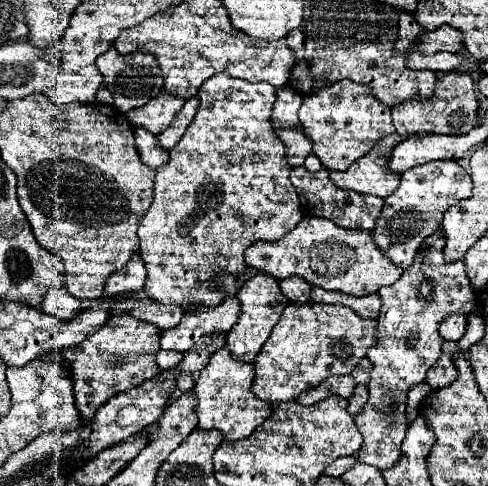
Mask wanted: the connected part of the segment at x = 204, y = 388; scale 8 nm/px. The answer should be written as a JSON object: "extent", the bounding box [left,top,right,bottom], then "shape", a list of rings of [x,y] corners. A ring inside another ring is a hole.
{"extent":[193,346,273,440],"shape":[[[227,346],[221,348],[221,352],[215,352],[209,358],[209,364],[199,372],[193,388],[197,396],[195,414],[199,418],[199,428],[219,430],[225,436],[225,440],[241,440],[247,438],[261,424],[261,420],[267,420],[273,406],[253,396],[251,392],[253,378],[255,378],[253,364],[235,360]]]}

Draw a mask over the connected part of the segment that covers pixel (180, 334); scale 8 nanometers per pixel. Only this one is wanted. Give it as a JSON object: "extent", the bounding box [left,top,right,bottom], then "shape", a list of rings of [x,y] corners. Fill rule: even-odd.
{"extent":[161,298,239,352],"shape":[[[225,298],[217,308],[201,308],[195,312],[185,312],[183,320],[161,334],[161,348],[187,352],[205,334],[229,332],[239,316],[239,300]]]}

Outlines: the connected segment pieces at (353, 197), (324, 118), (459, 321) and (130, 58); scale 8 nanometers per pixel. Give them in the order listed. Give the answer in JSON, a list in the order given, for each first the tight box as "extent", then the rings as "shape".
[{"extent":[291,166,383,230],"shape":[[[303,166],[291,170],[291,184],[299,192],[301,200],[301,210],[305,216],[321,216],[321,218],[331,218],[337,226],[343,228],[359,228],[359,230],[373,230],[375,222],[381,214],[383,200],[377,196],[365,196],[359,192],[349,192],[343,188],[337,188],[333,180],[329,178],[329,172],[323,168],[319,172],[307,172]]]},{"extent":[299,80,395,170],"shape":[[[339,80],[313,96],[305,96],[303,106],[299,108],[299,120],[305,126],[305,134],[313,140],[313,154],[329,170],[349,168],[353,162],[369,154],[381,138],[395,134],[391,108],[381,104],[367,86],[351,80]]]},{"extent":[439,314,467,342],"shape":[[[457,314],[457,316],[449,316],[447,320],[441,322],[441,326],[439,326],[439,334],[441,334],[445,340],[453,340],[453,342],[455,342],[455,340],[459,340],[459,338],[463,336],[465,326],[467,326],[465,316],[461,316],[461,314]]]},{"extent":[97,46,163,112],"shape":[[[113,46],[97,58],[97,68],[105,76],[105,86],[113,94],[115,108],[119,112],[129,112],[133,108],[139,108],[147,104],[153,96],[159,96],[163,90],[163,76],[159,72],[157,62],[147,52],[133,52],[127,56],[121,56]]]}]

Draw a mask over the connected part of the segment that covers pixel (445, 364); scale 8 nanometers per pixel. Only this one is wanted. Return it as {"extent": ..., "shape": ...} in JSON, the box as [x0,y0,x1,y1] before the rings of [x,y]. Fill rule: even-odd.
{"extent":[425,354,457,390],"shape":[[[443,354],[443,356],[429,368],[425,382],[427,382],[433,390],[437,390],[437,388],[449,386],[455,378],[457,378],[455,364],[453,364],[453,360],[451,360],[447,354]]]}

